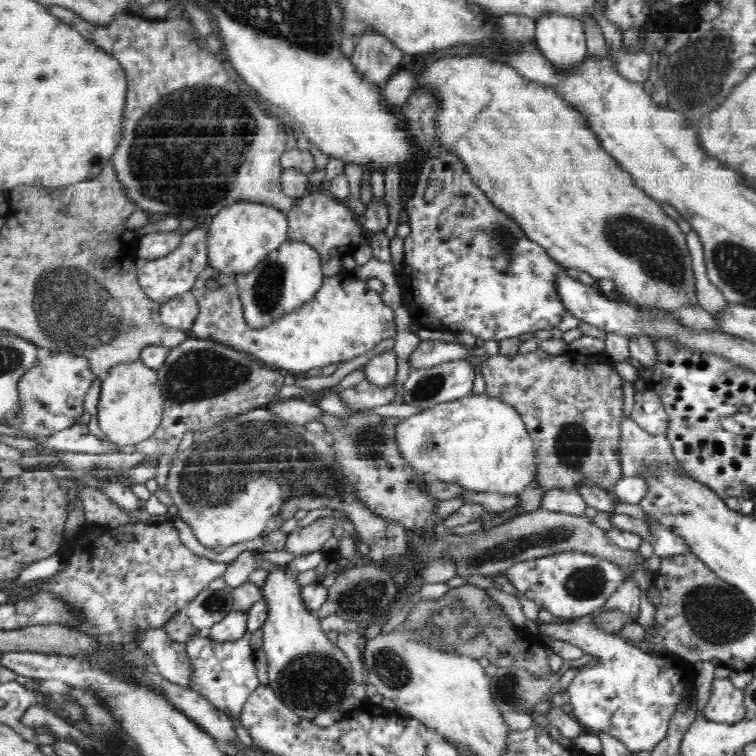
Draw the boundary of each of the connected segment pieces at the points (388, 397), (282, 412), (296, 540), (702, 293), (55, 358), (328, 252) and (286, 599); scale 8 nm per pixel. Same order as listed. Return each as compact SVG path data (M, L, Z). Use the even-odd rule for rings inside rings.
M366 378L356 386L347 388L340 393L340 398L348 401L352 407L370 407L384 406L394 401L396 396L396 385L392 383L387 387L378 387L368 383Z
M276 398L276 404L271 403L269 406L271 412L275 412L278 417L284 419L287 423L304 425L307 422L318 420L323 412L314 401L308 398Z
M324 516L313 524L292 531L285 545L286 551L296 557L322 551L324 546L334 541L333 532L337 520L333 516Z
M691 230L685 235L693 262L698 304L700 304L706 312L710 312L710 314L714 314L714 317L716 317L718 312L722 312L722 310L728 306L728 301L722 294L722 291L714 286L714 284L710 282L710 279L706 278L702 241L700 241L698 233Z
M45 351L37 367L26 372L26 375L23 375L20 382L18 382L21 408L18 410L17 416L14 416L14 420L2 420L2 423L21 430L26 434L27 438L37 441L52 436L58 431L70 428L75 423L75 420L85 411L82 407L82 404L84 404L84 395L95 378L86 359L80 356L65 354L65 352Z
M312 190L302 198L295 199L295 205L287 214L289 220L286 238L290 241L302 241L312 246L320 255L322 264L334 256L339 256L345 262L352 256L355 248L363 243L366 235L358 226L358 221L353 210L347 207L343 201L334 199L329 193L321 193Z
M290 564L278 566L280 570L272 570L262 586L264 603L267 605L267 619L262 625L263 649L268 656L269 686L274 689L276 696L301 717L315 717L324 710L339 710L342 700L352 696L355 684L352 681L351 663L346 654L332 643L320 627L321 616L316 611L305 608L302 601L302 586L296 582L298 572L292 572Z

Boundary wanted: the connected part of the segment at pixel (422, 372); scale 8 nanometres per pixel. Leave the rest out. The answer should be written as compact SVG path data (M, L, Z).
M470 359L410 370L403 384L403 402L430 408L442 401L459 399L472 392L476 374Z

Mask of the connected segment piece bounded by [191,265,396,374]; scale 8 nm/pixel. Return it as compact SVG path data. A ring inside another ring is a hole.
M207 265L196 278L191 290L198 302L198 316L191 329L192 336L222 342L228 347L244 351L258 362L264 362L264 366L291 374L307 372L312 368L322 369L324 366L344 364L344 362L348 362L356 356L362 356L362 354L372 350L376 344L380 344L382 340L394 339L396 336L395 307L386 306L381 295L371 290L366 281L356 279L355 270L346 269L337 275L324 277L321 280L321 287L307 303L302 304L301 308L294 308L294 311L284 313L283 317L279 317L270 326L264 326L260 329L251 328L246 323L236 280L236 276L220 273L210 265ZM214 277L218 279L218 288L207 290L205 282Z

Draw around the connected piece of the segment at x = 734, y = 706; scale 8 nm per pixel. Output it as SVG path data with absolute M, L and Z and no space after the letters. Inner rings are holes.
M716 678L710 688L708 702L702 710L703 716L719 723L741 721L748 712L743 700L743 691L734 687L729 678Z

